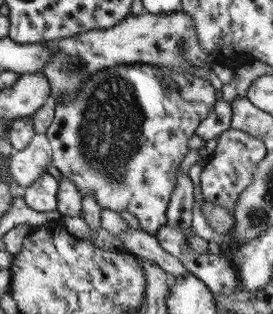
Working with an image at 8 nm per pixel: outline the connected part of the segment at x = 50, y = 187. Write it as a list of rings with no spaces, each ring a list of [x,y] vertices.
[[[47,172],[42,173],[29,187],[25,187],[23,199],[28,210],[40,215],[56,209],[58,181]]]

